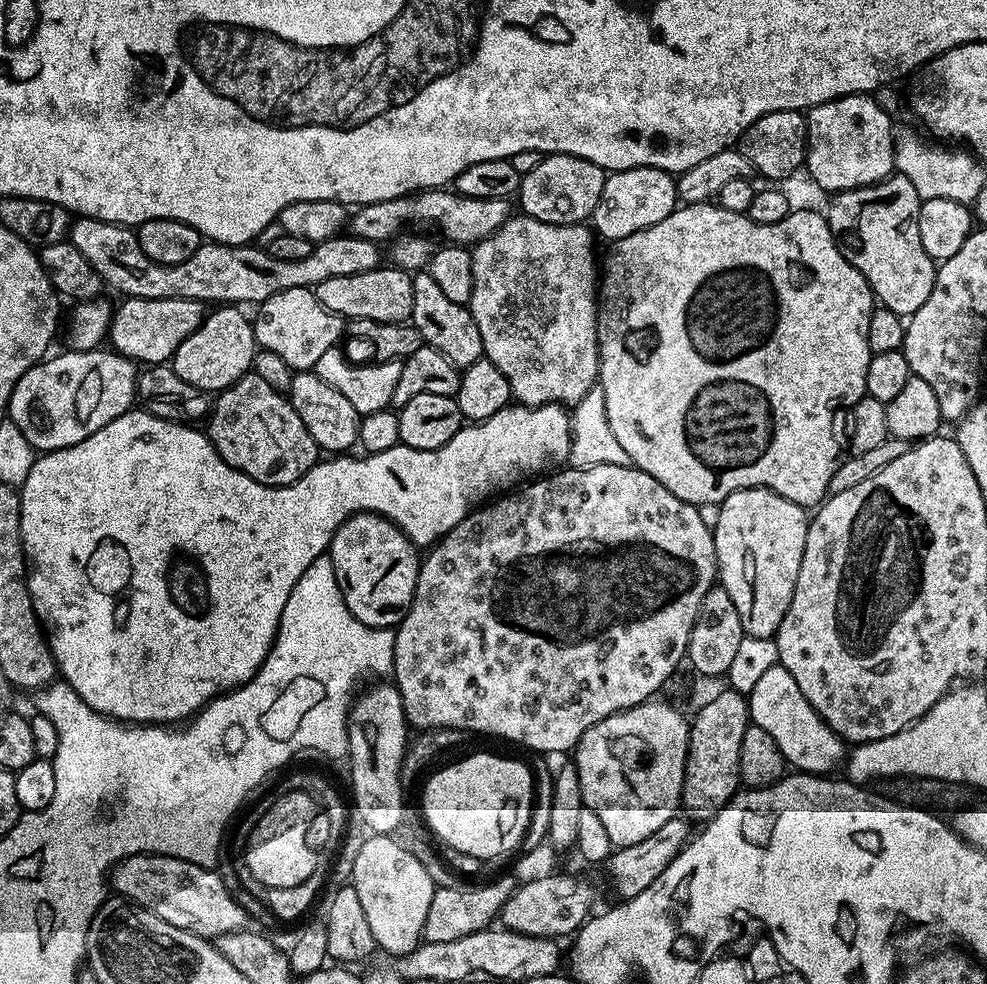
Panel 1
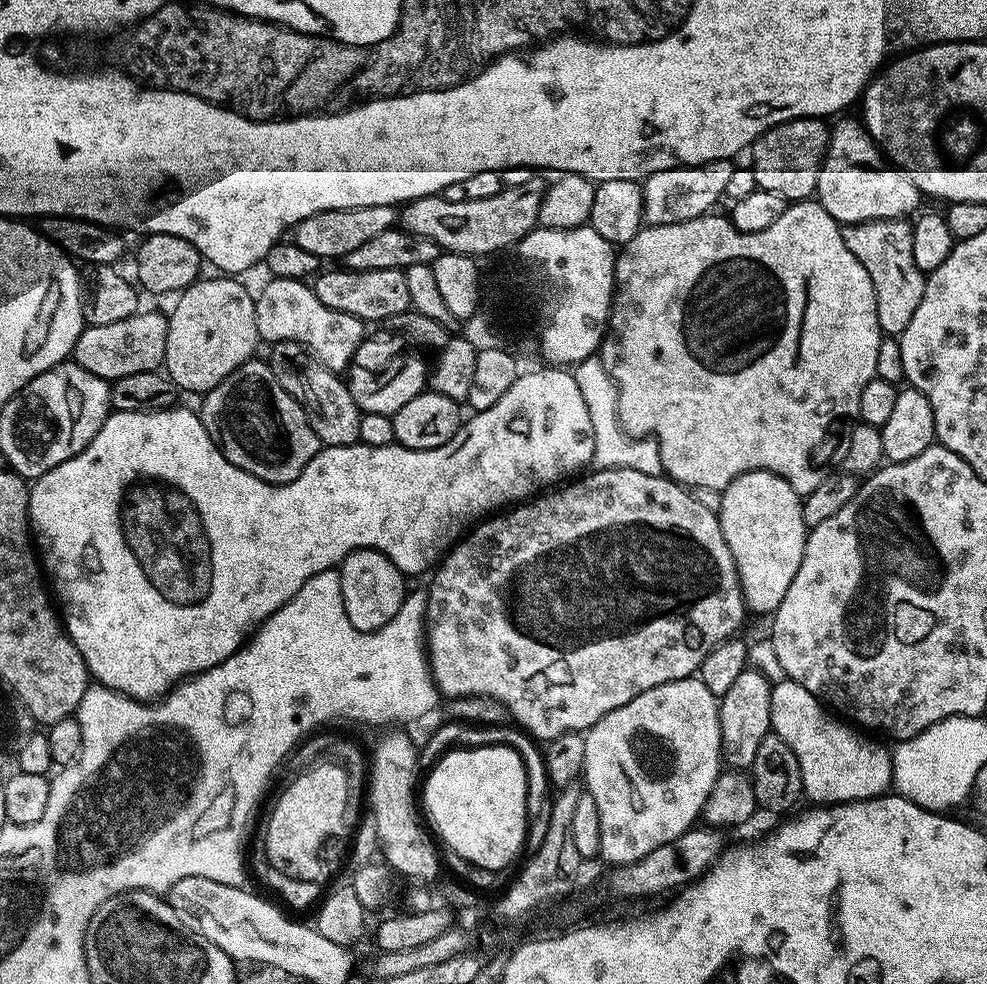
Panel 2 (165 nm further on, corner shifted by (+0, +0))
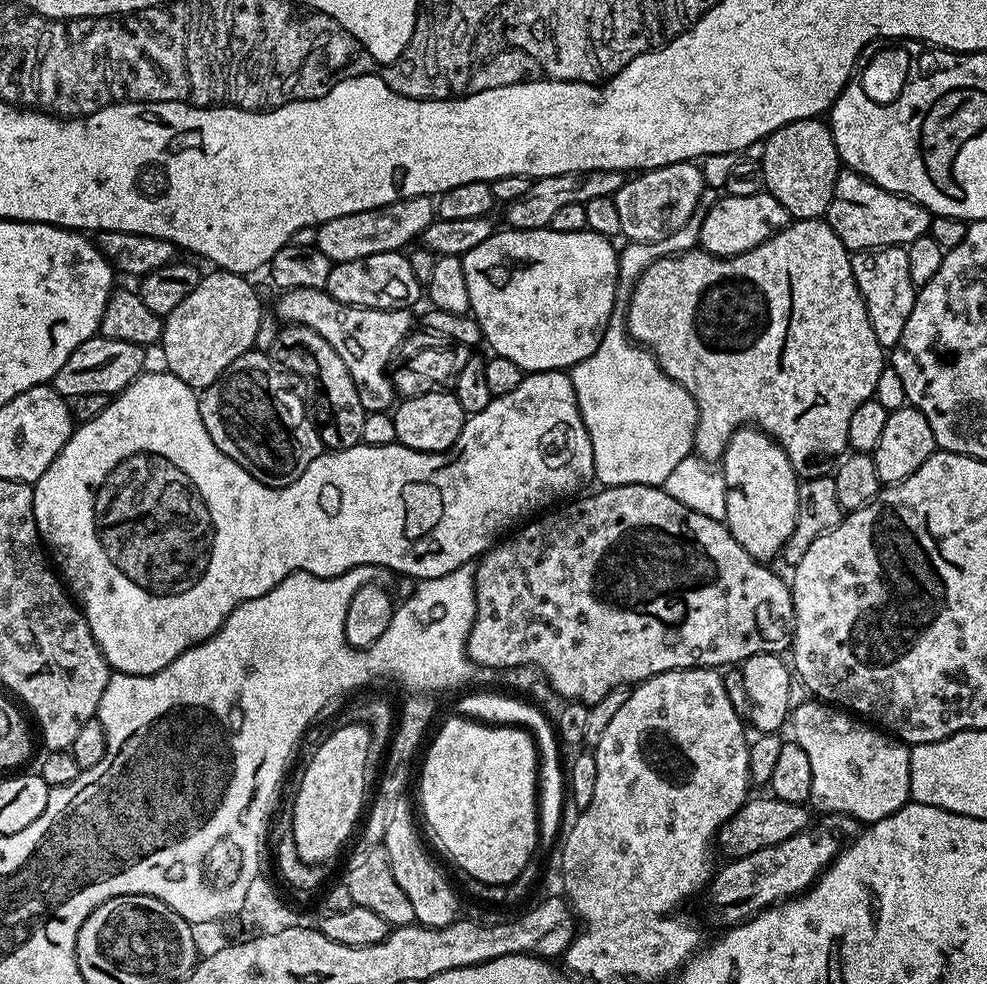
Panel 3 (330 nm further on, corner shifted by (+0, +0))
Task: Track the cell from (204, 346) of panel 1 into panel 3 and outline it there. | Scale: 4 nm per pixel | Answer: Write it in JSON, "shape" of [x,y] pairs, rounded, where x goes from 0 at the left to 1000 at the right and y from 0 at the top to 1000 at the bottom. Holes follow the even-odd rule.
{"shape":[[[215,274],[215,277],[204,279],[201,291],[172,315],[172,319],[165,322],[166,339],[164,355],[169,377],[184,388],[188,388],[197,396],[212,394],[217,387],[226,382],[228,376],[245,360],[256,357],[259,340],[263,337],[263,301],[255,294],[254,284],[248,283],[242,276],[228,276]]]}

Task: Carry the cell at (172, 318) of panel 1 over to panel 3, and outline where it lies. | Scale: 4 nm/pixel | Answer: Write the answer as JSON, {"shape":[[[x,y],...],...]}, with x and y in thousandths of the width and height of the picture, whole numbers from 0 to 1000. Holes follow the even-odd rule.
{"shape":[[[98,339],[92,346],[83,348],[83,352],[79,352],[79,356],[63,368],[59,380],[51,387],[52,393],[66,404],[87,400],[121,400],[147,377],[146,358],[147,355],[141,350],[112,346]]]}

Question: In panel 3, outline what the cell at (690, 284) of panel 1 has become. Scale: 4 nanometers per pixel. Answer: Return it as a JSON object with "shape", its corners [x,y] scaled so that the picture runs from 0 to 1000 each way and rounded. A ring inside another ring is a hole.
{"shape":[[[832,222],[830,224],[809,224],[803,223],[801,227],[785,236],[776,246],[772,246],[768,250],[764,250],[764,254],[760,254],[756,258],[748,258],[747,260],[720,260],[718,256],[712,254],[702,254],[699,256],[691,256],[683,260],[673,260],[663,267],[644,284],[644,290],[640,293],[640,301],[634,306],[634,332],[637,341],[640,342],[643,349],[653,353],[658,358],[664,362],[667,369],[669,369],[670,376],[676,380],[683,388],[687,388],[692,392],[697,399],[703,404],[705,416],[709,422],[709,429],[705,432],[705,449],[703,452],[704,462],[716,470],[725,470],[734,462],[734,455],[740,449],[743,441],[755,433],[765,433],[770,438],[775,439],[778,443],[782,444],[787,451],[792,453],[792,457],[800,465],[803,476],[811,478],[814,477],[814,472],[822,470],[826,463],[847,463],[850,464],[852,460],[859,455],[859,442],[861,441],[861,425],[865,422],[865,417],[869,417],[869,413],[873,413],[873,409],[884,405],[888,400],[888,393],[890,392],[890,380],[894,380],[894,376],[898,372],[898,355],[890,348],[890,343],[886,343],[886,331],[881,331],[881,323],[879,316],[875,310],[873,299],[867,290],[867,284],[863,277],[863,261],[855,247],[851,245],[849,240],[845,238],[845,234],[839,229],[838,223]]]}

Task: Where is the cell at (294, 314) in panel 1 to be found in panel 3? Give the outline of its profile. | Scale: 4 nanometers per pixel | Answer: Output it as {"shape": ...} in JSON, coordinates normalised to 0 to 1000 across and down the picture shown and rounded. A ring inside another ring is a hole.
{"shape":[[[293,293],[283,300],[280,305],[280,321],[284,327],[314,331],[314,335],[326,339],[326,343],[330,343],[330,348],[334,348],[334,352],[342,356],[342,364],[351,368],[351,376],[355,376],[362,392],[370,395],[373,393],[389,407],[398,405],[399,395],[395,385],[397,361],[404,356],[405,349],[412,343],[413,336],[417,333],[416,316],[392,317],[351,311],[326,293]]]}

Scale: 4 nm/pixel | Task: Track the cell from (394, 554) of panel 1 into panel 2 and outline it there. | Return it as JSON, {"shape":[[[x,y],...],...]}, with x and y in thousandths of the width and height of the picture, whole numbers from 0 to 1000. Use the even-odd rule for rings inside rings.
{"shape":[[[361,557],[343,573],[342,580],[344,582],[344,595],[347,596],[347,608],[351,616],[351,624],[360,638],[368,642],[378,642],[387,636],[391,636],[391,632],[395,632],[400,628],[411,608],[411,602],[409,602],[411,586],[408,581],[403,579],[403,575],[399,575],[399,571],[395,571],[395,567],[391,567],[378,557]]]}

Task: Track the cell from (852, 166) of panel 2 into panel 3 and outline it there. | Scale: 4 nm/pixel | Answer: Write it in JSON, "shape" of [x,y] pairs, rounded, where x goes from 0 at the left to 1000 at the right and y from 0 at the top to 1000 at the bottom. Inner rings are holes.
{"shape":[[[862,173],[852,174],[848,181],[837,223],[860,257],[878,252],[918,250],[926,246],[926,242],[937,239],[944,230],[944,220],[939,211],[918,199],[894,193],[894,189]]]}

